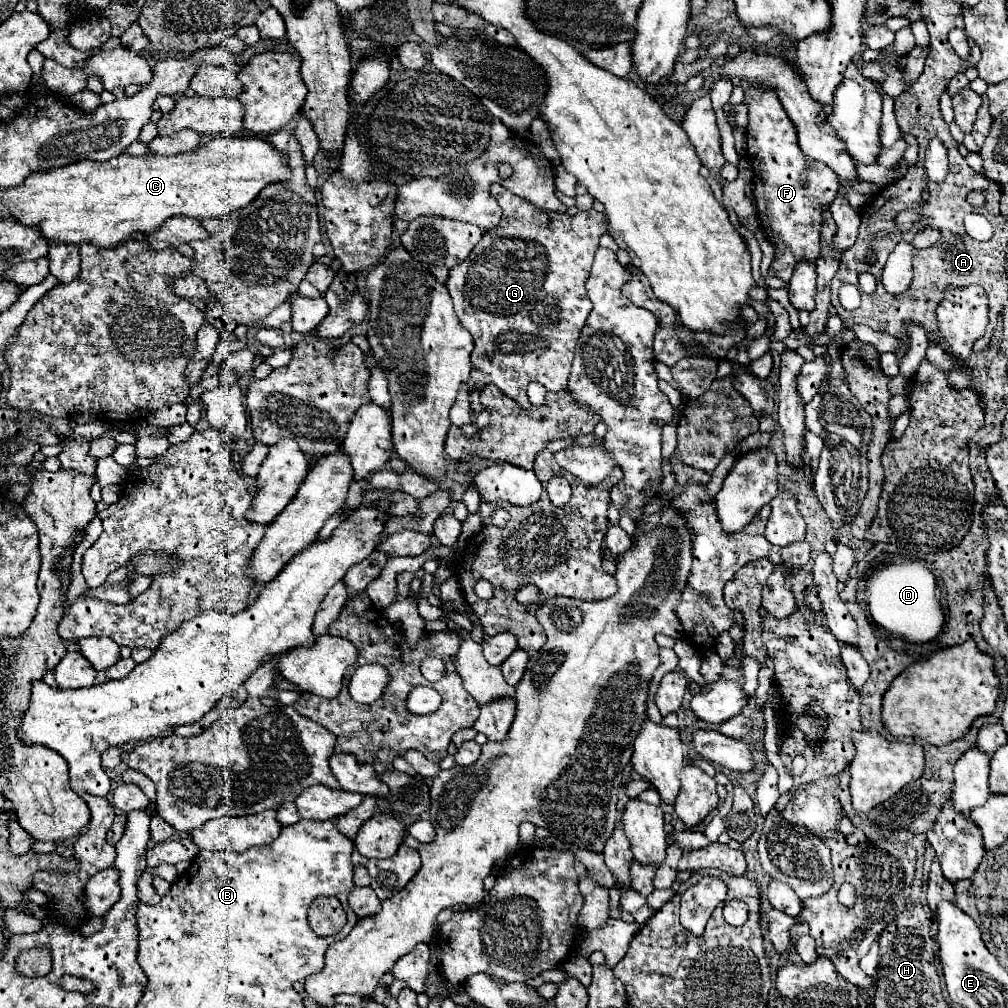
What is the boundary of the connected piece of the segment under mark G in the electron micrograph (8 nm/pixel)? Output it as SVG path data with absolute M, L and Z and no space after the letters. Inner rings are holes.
M493 184L491 194L503 208L503 218L499 226L483 234L469 258L451 270L447 290L453 298L459 320L475 340L475 350L471 354L473 370L469 378L469 392L493 382L521 408L531 408L527 398L529 382L541 382L551 392L567 390L573 350L593 308L585 292L585 282L591 272L595 250L599 248L599 236L607 230L607 222L605 216L595 210L579 212L575 216L567 212L543 212L501 184Z

